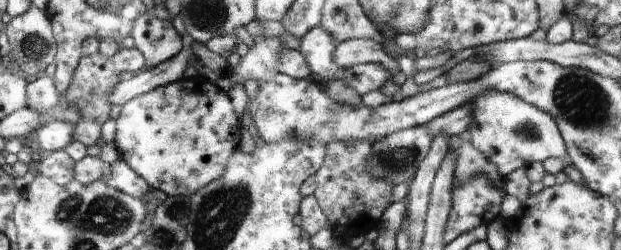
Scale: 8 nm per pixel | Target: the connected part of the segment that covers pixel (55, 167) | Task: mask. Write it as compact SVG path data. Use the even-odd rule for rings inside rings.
M53 151L36 158L33 167L59 186L65 186L74 179L75 163L66 151Z

